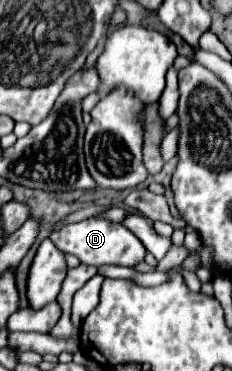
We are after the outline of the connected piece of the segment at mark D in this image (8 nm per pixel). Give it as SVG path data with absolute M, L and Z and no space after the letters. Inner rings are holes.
M84 219L72 225L64 225L60 231L54 231L50 235L50 241L64 253L72 253L76 255L82 263L86 265L124 265L124 267L132 267L136 263L140 263L144 259L144 245L140 243L140 239L136 239L136 235L132 231L128 231L126 227L122 227L122 223L112 223L108 219Z

